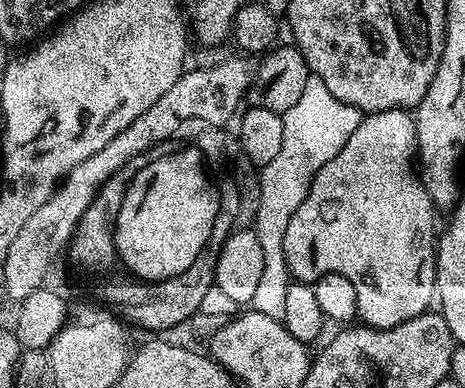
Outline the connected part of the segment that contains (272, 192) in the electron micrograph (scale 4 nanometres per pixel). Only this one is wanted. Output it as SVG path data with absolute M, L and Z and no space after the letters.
M309 74L302 98L282 114L282 149L265 167L259 168L260 200L254 230L258 243L262 245L262 278L258 280L250 304L251 310L278 320L283 320L286 313L286 289L290 282L290 264L284 252L286 225L290 225L290 217L294 217L298 205L306 201L306 193L318 169L342 153L342 145L350 141L362 118L357 107L346 105L334 97L334 93L326 89L325 82L314 74Z

